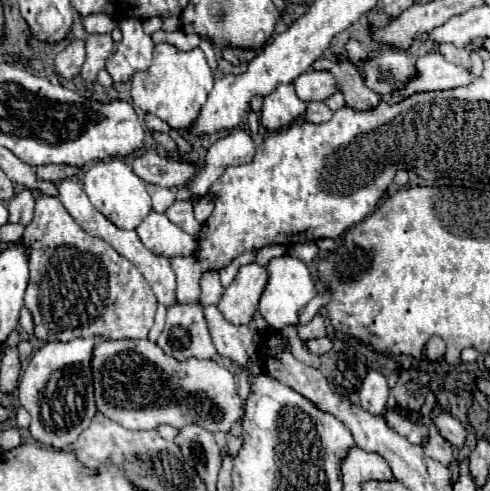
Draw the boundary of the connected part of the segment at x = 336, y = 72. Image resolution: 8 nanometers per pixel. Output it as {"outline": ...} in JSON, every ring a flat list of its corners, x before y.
{"outline":[[318,59,312,65,312,69,332,69,332,75,336,77,336,85,344,93,348,107,352,107,356,111,366,111,366,109,372,109,374,105,380,103,380,97,374,91,366,89,354,63]]}

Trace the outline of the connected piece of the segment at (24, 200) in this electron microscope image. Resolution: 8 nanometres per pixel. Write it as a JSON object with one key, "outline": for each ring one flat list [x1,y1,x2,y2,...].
{"outline":[[24,189,22,193,18,193,10,201,8,213,10,213,10,223,28,225,32,221,32,213,34,213,34,195,28,189]]}

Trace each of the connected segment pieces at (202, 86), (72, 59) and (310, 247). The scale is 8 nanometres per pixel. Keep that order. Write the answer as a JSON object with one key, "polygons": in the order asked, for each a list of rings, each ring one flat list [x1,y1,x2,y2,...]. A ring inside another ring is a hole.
{"polygons":[[[160,43,154,47,150,69,146,69,144,73,136,73,132,79,132,101,144,113,152,113,168,123,172,129,184,131,194,123,198,111,206,103,212,85,212,71,200,47,184,53,168,43]],[[74,39,64,51,60,51,56,57,54,57,54,69,56,73,62,77,62,79,72,79,80,73,80,67,84,63,84,41,78,41]],[[298,243,298,245,292,245,288,253,294,255,294,257,298,257,298,259,304,261,304,263,310,263,310,261,316,259,318,247,316,247,314,243]]]}

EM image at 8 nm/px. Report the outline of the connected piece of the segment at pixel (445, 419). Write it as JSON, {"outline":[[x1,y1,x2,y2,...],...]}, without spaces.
{"outline":[[442,413,442,415,438,415,438,419,434,419,434,425,440,429,442,437,448,439,454,447,458,447,458,449,464,447,466,439,468,439,468,429,460,419,452,417,450,413]]}

